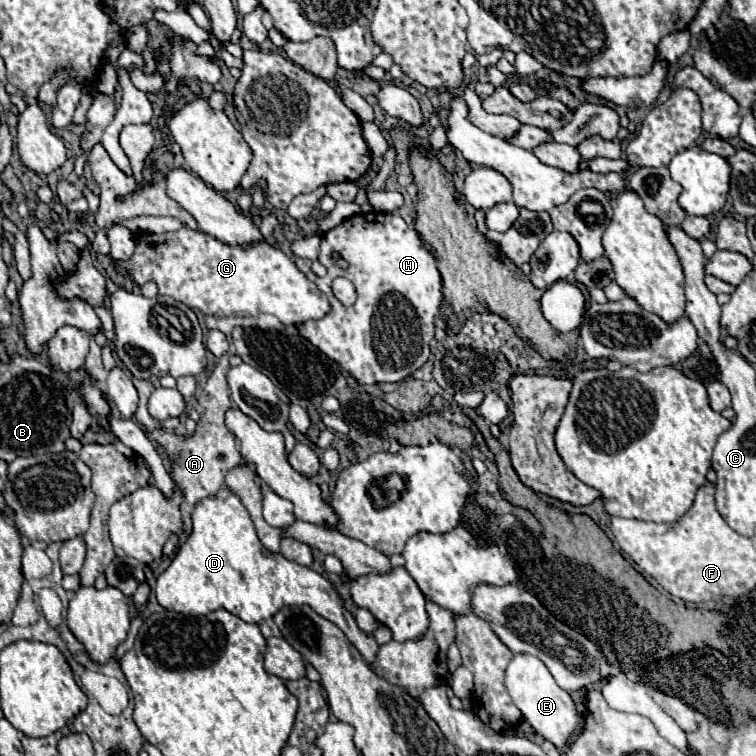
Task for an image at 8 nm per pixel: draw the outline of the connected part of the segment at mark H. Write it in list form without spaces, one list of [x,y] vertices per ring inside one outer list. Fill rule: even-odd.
[[[385,212],[357,214],[325,232],[319,252],[319,262],[327,268],[325,278],[313,274],[311,260],[293,258],[293,262],[331,302],[331,312],[325,318],[303,322],[299,332],[361,384],[399,382],[427,362],[429,340],[435,330],[433,318],[439,316],[439,304],[443,300],[441,274],[417,230],[401,216]],[[335,256],[345,258],[345,270],[335,264]],[[337,276],[345,276],[355,284],[357,300],[353,306],[343,306],[335,298],[331,282]]]

